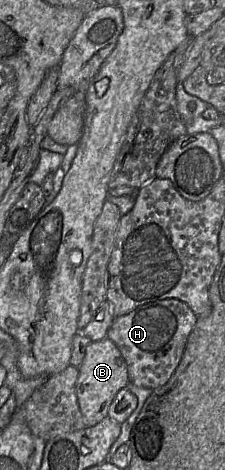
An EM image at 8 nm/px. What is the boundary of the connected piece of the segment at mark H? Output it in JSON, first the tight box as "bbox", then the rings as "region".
{"bbox":[107,299,198,390],"region":[[[165,299],[141,305],[128,314],[115,317],[107,338],[120,350],[128,371],[129,382],[155,390],[173,375],[182,358],[188,337],[198,317],[178,299]]]}

